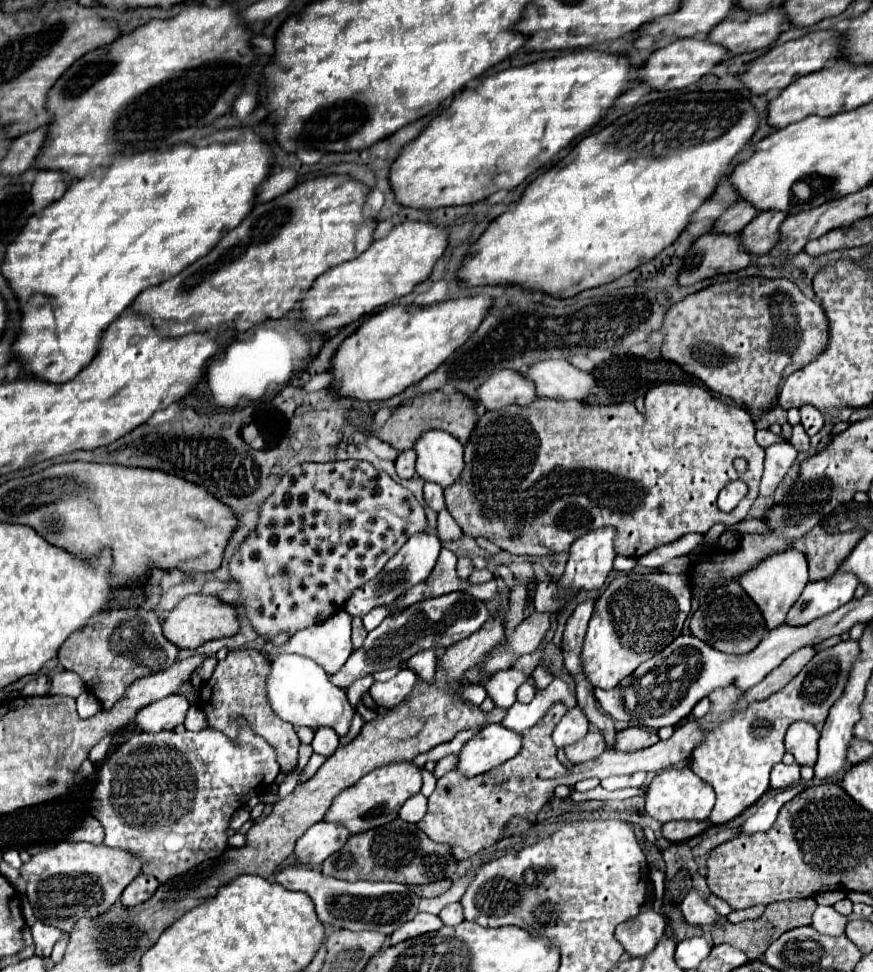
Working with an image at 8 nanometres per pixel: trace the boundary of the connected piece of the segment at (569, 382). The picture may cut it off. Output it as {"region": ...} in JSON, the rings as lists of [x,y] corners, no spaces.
{"region":[[[568,360],[538,362],[526,372],[526,376],[534,380],[538,396],[554,400],[586,402],[596,382],[590,372],[574,368]]]}

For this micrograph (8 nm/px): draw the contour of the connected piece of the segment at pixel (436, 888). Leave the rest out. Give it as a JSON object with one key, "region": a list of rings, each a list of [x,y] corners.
{"region":[[[440,880],[440,882],[432,882],[432,884],[424,884],[424,886],[410,886],[410,890],[412,890],[414,894],[418,894],[418,896],[434,898],[434,896],[444,894],[450,886],[452,886],[450,880]]]}

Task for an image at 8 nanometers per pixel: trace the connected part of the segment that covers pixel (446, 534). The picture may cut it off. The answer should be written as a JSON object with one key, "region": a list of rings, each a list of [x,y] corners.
{"region":[[[446,508],[438,514],[438,534],[440,534],[440,540],[444,540],[444,542],[462,538],[460,526],[456,524],[456,520],[452,518],[452,514]]]}

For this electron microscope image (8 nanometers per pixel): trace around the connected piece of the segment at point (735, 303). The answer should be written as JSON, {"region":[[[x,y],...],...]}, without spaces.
{"region":[[[738,278],[690,294],[668,310],[662,332],[666,334],[664,358],[676,358],[686,372],[698,376],[712,392],[744,404],[752,414],[772,410],[778,404],[784,380],[818,358],[828,346],[828,318],[824,310],[786,278]]]}

